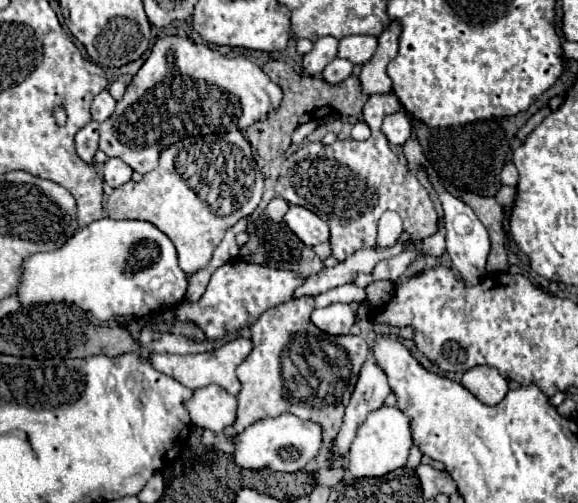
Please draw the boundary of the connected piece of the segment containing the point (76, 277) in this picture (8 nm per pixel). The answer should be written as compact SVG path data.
M101 218L81 228L55 252L39 252L23 262L23 278L17 296L23 306L37 302L71 302L91 312L99 322L111 320L115 314L151 314L163 306L177 306L187 290L187 276L177 264L173 242L151 222L143 220L113 220Z

